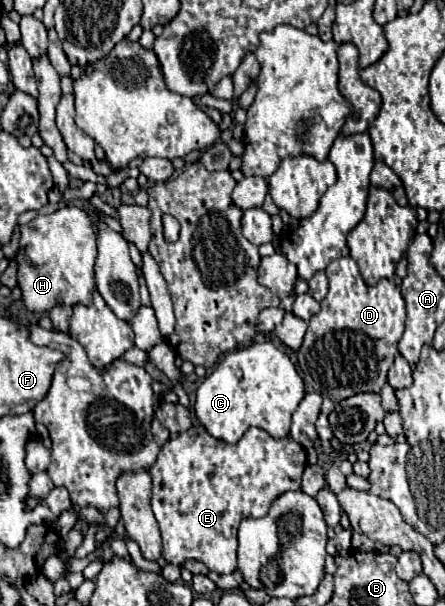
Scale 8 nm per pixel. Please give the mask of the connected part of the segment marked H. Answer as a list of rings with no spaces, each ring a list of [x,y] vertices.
[[[66,205],[48,215],[36,215],[28,225],[20,227],[20,245],[16,255],[18,265],[18,287],[22,291],[22,301],[30,311],[48,311],[54,305],[90,305],[94,291],[94,263],[96,263],[96,227],[92,217],[76,207]]]

